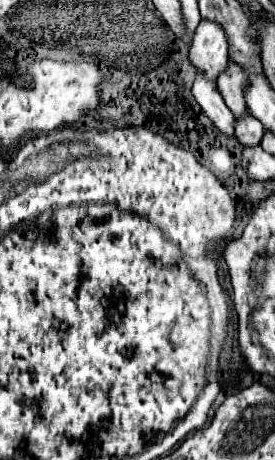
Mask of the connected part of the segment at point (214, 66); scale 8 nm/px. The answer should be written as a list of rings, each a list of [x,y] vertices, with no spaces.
[[[201,21],[189,49],[189,61],[193,67],[203,69],[211,81],[217,81],[217,77],[227,69],[229,57],[227,57],[227,41],[223,35],[221,25],[211,21]]]

